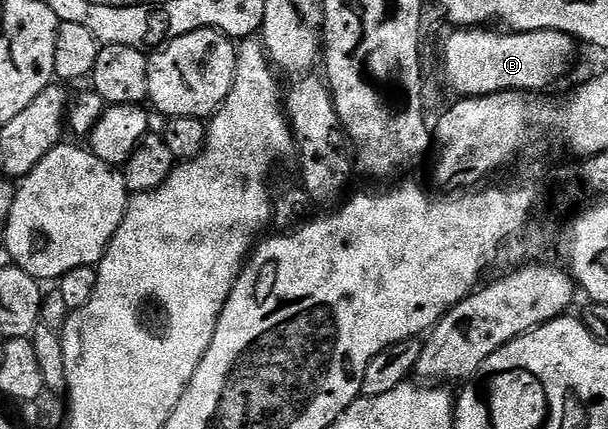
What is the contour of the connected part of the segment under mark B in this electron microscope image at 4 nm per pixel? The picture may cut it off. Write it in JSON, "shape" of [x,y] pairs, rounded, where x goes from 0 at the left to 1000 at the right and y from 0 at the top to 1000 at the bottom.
{"shape":[[[748,68],[729,100],[729,193],[748,226],[809,221],[819,212],[893,217],[939,156],[949,93],[921,72],[850,72],[817,82],[811,68]]]}

